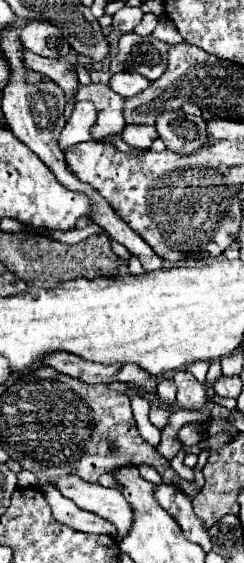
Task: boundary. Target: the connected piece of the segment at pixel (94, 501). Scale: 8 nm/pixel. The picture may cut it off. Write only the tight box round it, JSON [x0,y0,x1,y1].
[55,476,133,540]

